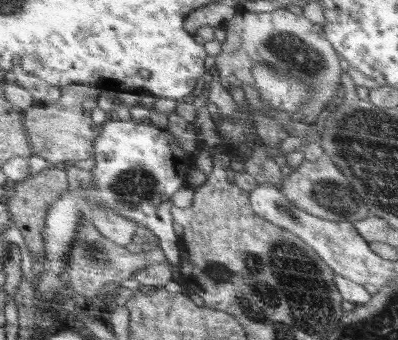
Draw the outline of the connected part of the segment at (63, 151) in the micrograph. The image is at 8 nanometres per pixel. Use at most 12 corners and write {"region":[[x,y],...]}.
{"region":[[71,83],[24,112],[35,155],[94,159],[103,133],[83,101],[102,85]]}

